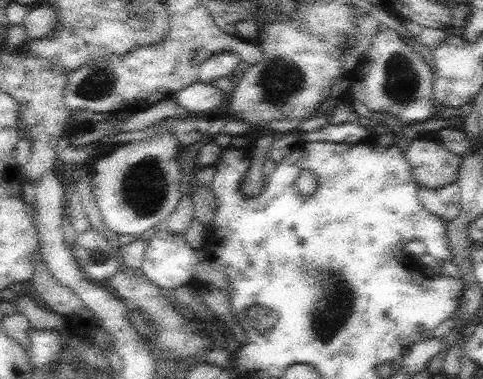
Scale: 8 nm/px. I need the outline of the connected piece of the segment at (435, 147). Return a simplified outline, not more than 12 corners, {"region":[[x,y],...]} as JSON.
{"region":[[416,138],[404,152],[417,183],[458,180],[462,157],[441,140]]}

